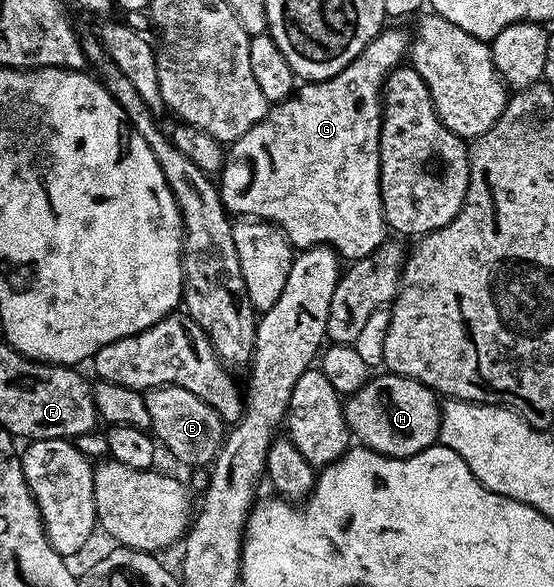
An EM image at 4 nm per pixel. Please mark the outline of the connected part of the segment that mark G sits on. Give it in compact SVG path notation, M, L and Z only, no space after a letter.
M393 25L393 28L391 27L382 30L380 35L375 36L365 46L363 53L359 53L359 57L355 57L355 61L351 61L339 73L335 73L335 77L302 82L293 94L288 95L283 102L272 104L268 113L255 125L251 125L251 129L247 129L247 133L243 133L243 137L239 137L234 143L228 144L225 152L225 163L219 172L219 190L223 205L230 216L261 219L265 223L274 223L286 235L294 248L332 247L338 256L345 261L366 259L380 243L386 242L387 224L381 204L381 93L388 75L396 67L402 66L411 42L410 36L406 32L404 35L397 28L400 26Z

